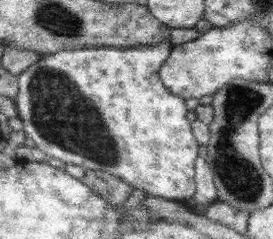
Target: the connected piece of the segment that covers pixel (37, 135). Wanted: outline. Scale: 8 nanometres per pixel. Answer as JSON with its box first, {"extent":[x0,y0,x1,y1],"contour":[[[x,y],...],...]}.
{"extent":[16,43,198,203],"contour":[[[170,43],[150,44],[138,46],[138,48],[118,49],[114,47],[98,48],[80,48],[74,50],[60,50],[60,52],[46,53],[38,62],[34,62],[17,75],[18,95],[16,95],[16,108],[18,118],[24,124],[25,136],[34,141],[34,147],[39,148],[51,159],[57,158],[66,165],[78,165],[94,171],[104,171],[112,176],[122,178],[126,184],[130,184],[133,189],[144,190],[147,195],[156,196],[164,200],[173,200],[179,202],[191,203],[192,196],[196,192],[195,185],[195,160],[198,156],[198,141],[194,137],[191,129],[191,123],[186,114],[186,104],[181,96],[171,93],[162,83],[159,70],[164,61],[171,53],[172,45]]]}

